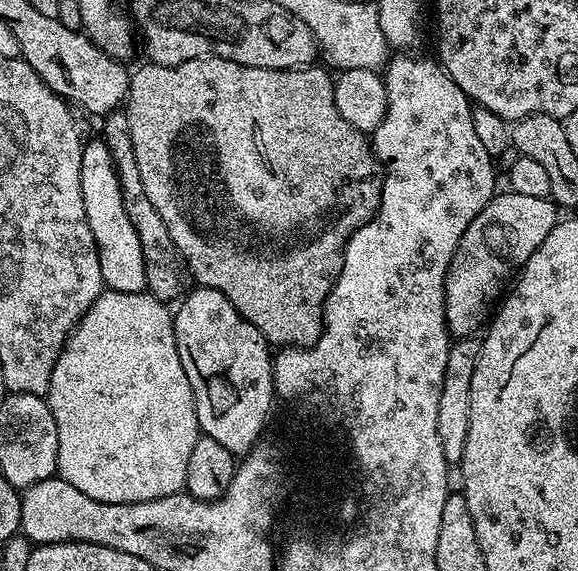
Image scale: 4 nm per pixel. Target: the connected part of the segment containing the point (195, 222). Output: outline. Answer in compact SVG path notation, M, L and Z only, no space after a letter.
M215 55L208 59L189 59L171 67L149 61L143 64L143 67L133 68L130 92L124 104L132 133L132 153L136 153L136 165L140 165L144 193L148 193L148 201L152 201L156 213L164 217L164 225L168 225L168 233L172 233L172 241L176 249L180 249L193 282L224 293L234 308L249 323L256 325L267 343L275 348L311 347L322 332L322 309L342 268L346 242L352 233L356 233L356 229L363 227L378 212L384 174L382 164L374 156L371 140L363 132L352 129L352 125L340 117L340 109L336 109L334 100L331 72L322 65L295 67L293 71L241 67L236 61Z

